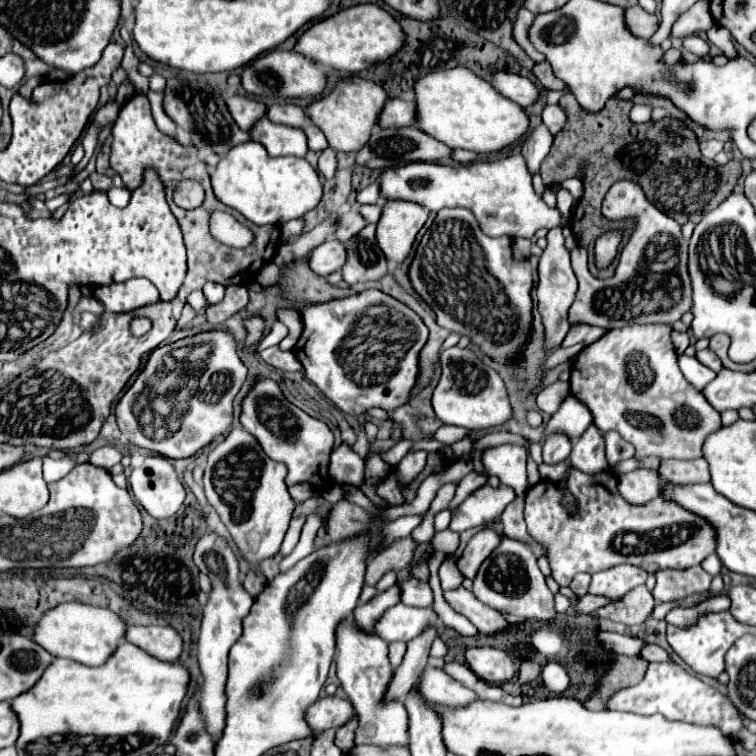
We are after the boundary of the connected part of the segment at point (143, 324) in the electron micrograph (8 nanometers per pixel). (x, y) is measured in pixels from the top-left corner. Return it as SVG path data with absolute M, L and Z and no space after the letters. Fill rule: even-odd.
M134 318L130 322L130 332L134 336L142 336L142 334L146 334L150 330L150 326L152 326L152 322L148 318Z

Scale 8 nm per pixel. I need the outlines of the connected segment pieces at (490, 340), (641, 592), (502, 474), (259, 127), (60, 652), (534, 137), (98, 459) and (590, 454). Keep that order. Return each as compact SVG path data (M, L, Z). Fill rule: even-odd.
M442 208L414 252L414 258L408 268L408 278L412 282L414 292L436 312L438 326L460 336L468 336L472 344L480 346L480 350L498 364L514 366L518 362L532 334L530 292L534 286L534 274L528 260L514 260L510 236L486 236L468 208Z
M640 586L630 590L624 598L614 600L604 608L598 608L596 616L614 620L626 626L634 626L634 624L642 624L652 614L654 606L656 606L656 600L652 592L646 586Z
M502 444L496 448L490 448L482 456L486 472L492 476L498 476L502 484L514 488L518 498L526 496L528 490L528 478L526 478L526 462L528 462L528 450L518 444Z
M266 118L258 120L250 128L250 140L260 142L270 156L298 156L302 158L308 150L306 134L300 128L274 124Z
M64 602L56 608L50 608L50 612L42 616L38 628L34 628L32 640L56 658L76 660L86 666L100 666L124 640L124 632L126 624L108 608L96 608L84 602Z
M544 124L536 126L536 128L526 136L526 140L524 140L524 144L522 144L522 154L524 154L524 158L526 158L526 162L528 162L528 168L530 168L532 174L538 172L540 162L548 156L550 146L552 146L552 140L554 140L554 136L552 136L552 132L550 132Z
M108 444L108 446L102 446L102 448L96 448L92 454L90 454L90 458L88 458L88 462L90 464L94 464L94 466L98 466L98 468L104 468L104 470L110 470L114 464L118 464L122 460L122 452L116 448L116 446L112 446L112 444Z
M594 424L578 440L574 440L570 462L576 470L586 474L608 470L608 462L604 456L604 438Z

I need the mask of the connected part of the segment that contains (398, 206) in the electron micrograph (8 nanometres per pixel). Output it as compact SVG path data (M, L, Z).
M386 200L376 228L378 246L388 260L402 262L428 218L428 210L408 200Z

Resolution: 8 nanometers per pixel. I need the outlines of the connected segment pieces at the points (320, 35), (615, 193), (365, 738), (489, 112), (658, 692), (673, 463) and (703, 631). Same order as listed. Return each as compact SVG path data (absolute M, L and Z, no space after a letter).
M356 4L346 10L340 10L326 20L312 24L296 42L294 50L298 54L310 56L316 64L324 68L344 70L344 72L360 72L372 64L388 60L398 48L404 44L404 32L400 24L376 4Z
M618 180L606 194L604 204L602 204L602 214L606 218L620 218L620 216L636 216L638 224L634 232L630 234L630 240L622 248L620 262L616 268L616 274L606 280L598 280L590 274L586 262L588 254L582 246L576 246L572 254L572 268L578 278L578 292L576 300L570 306L570 324L590 324L590 326L600 326L604 330L612 328L624 328L630 324L674 324L676 320L682 318L690 310L690 300L692 300L692 284L690 284L690 274L688 274L688 242L682 238L680 226L676 220L670 220L662 210L658 210L650 200L646 200L646 194L642 192L640 184L634 184L634 180Z
M354 620L342 622L336 628L336 676L352 702L360 726L354 744L376 746L408 746L408 714L402 702L384 702L384 692L392 680L388 662L388 644L370 632L360 630Z
M464 66L430 72L418 78L412 90L416 96L416 128L422 128L422 132L450 148L464 148L480 154L498 152L518 140L528 128L528 116L518 104L500 96L490 82Z
M672 660L648 662L644 680L636 686L614 692L614 696L610 696L610 700L606 702L606 710L634 712L642 716L662 714L666 720L686 720L690 724L716 724L716 728L730 738L734 738L736 732L742 728L742 718L728 696L722 696L716 688L704 684L700 678L686 672Z
M664 460L660 466L660 476L670 480L672 484L684 484L684 482L706 482L706 460Z
M726 610L716 612L716 614L706 614L706 616L702 616L702 620L698 620L690 628L676 628L676 626L668 624L666 636L668 636L668 644L672 646L672 650L696 674L710 676L710 678L718 678L724 672L724 654L726 654L735 640L742 637L745 632L744 629L740 629L740 622Z

